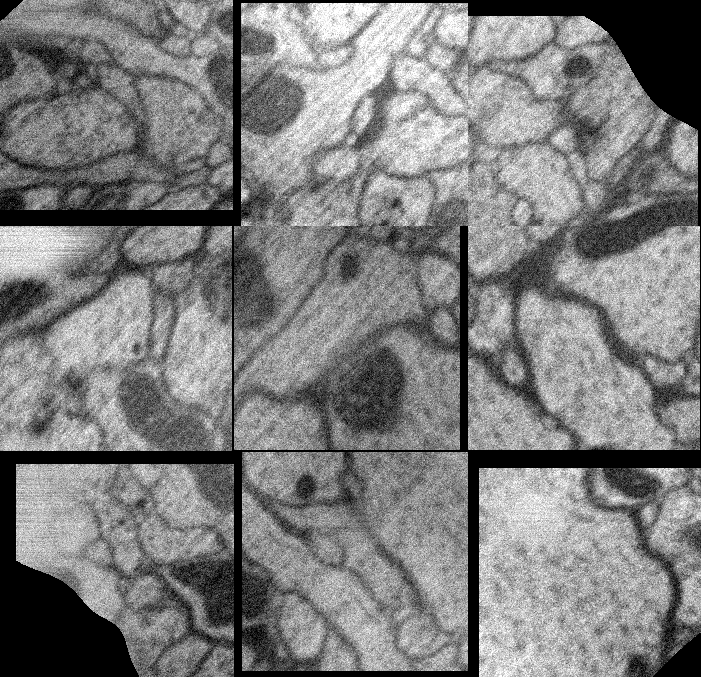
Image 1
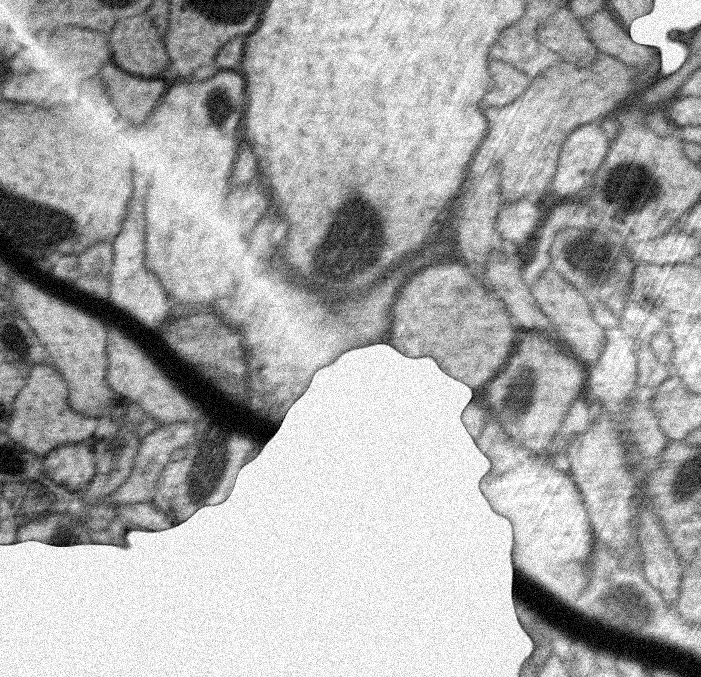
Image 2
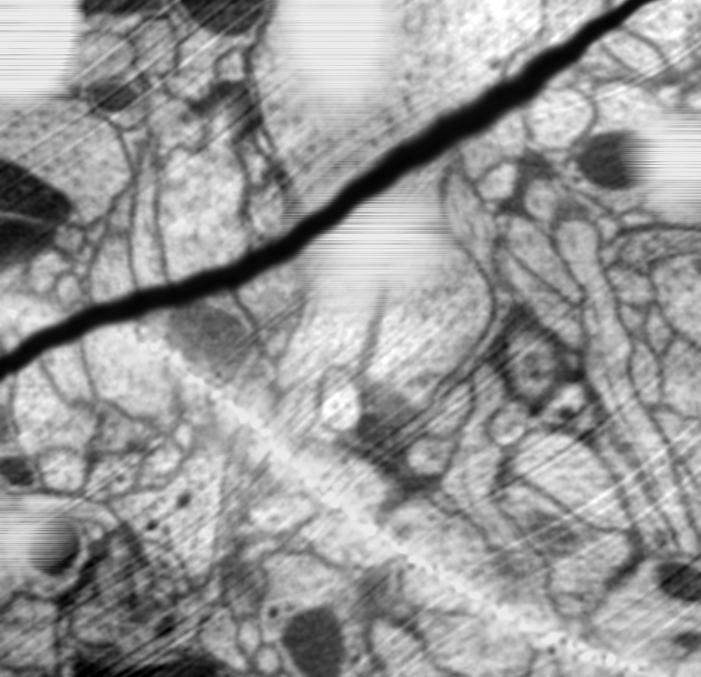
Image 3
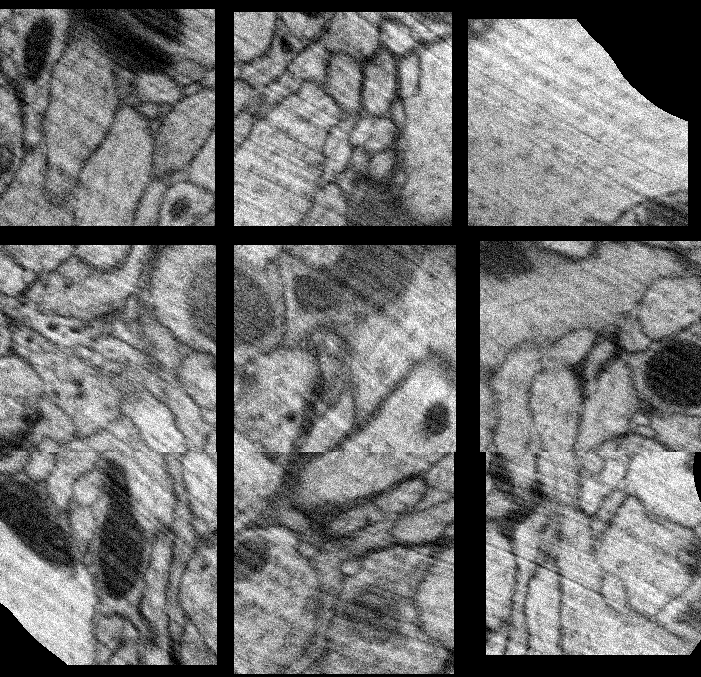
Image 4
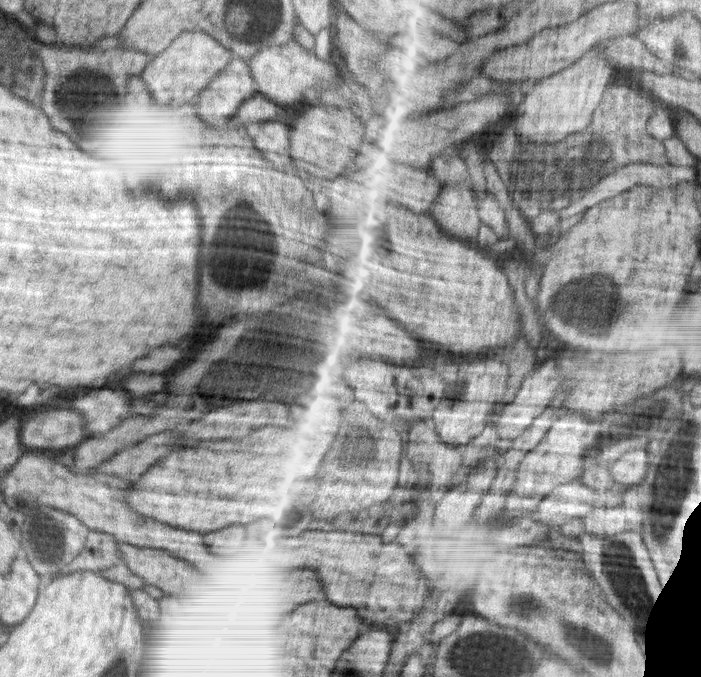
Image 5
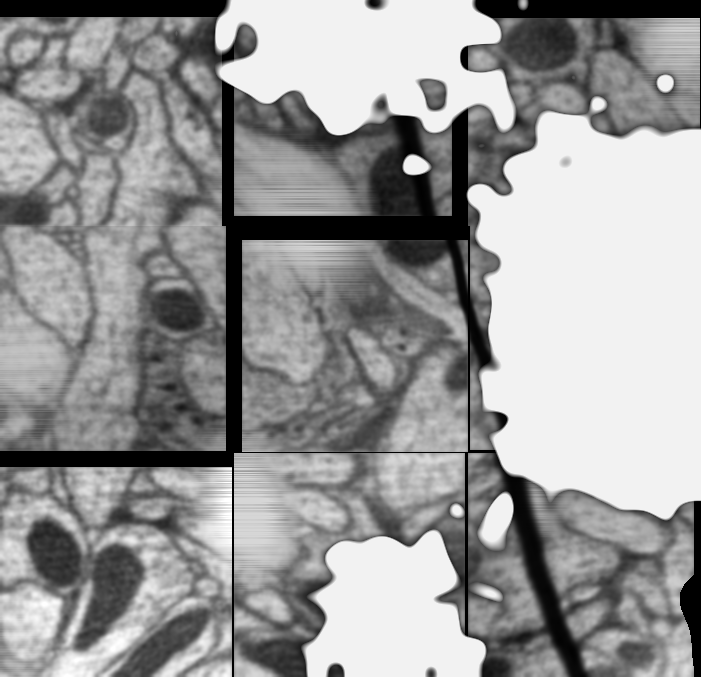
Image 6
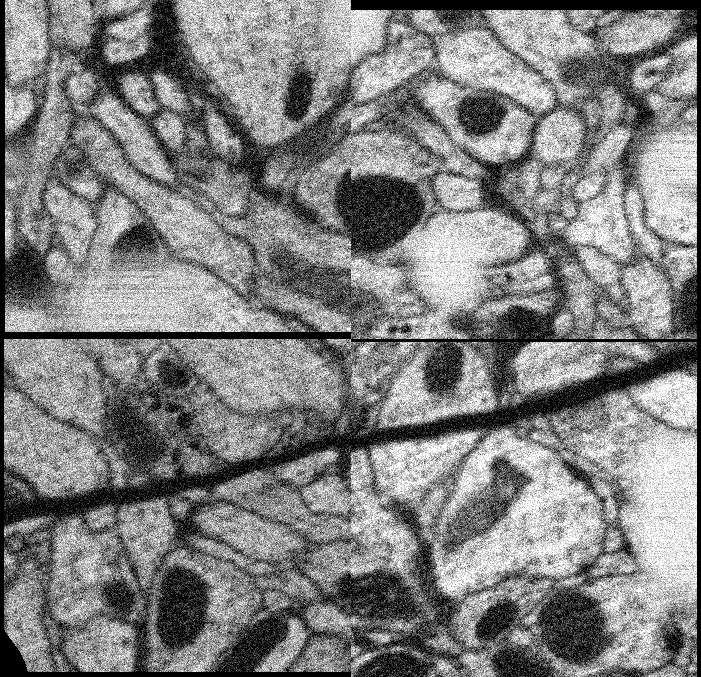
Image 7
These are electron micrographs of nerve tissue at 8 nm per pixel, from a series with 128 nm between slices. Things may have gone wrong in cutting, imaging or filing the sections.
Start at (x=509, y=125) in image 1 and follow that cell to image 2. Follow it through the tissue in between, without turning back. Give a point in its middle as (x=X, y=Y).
(x=78, y=342)

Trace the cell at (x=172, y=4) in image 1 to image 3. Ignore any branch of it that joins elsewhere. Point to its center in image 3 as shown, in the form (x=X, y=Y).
(x=219, y=635)

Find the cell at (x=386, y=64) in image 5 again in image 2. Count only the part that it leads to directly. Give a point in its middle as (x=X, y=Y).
(x=645, y=430)

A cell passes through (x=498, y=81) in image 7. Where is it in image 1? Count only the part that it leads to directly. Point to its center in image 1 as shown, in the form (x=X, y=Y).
(x=302, y=629)

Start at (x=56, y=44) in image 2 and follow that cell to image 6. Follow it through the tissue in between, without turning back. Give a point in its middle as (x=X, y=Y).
(x=90, y=44)

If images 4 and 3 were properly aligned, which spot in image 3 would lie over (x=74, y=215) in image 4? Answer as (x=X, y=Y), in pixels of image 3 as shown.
(x=81, y=360)

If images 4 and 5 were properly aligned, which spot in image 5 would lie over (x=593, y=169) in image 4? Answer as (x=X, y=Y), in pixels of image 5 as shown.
(x=77, y=209)

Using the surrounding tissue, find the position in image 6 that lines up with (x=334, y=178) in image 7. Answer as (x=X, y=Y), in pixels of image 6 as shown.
(x=374, y=153)

